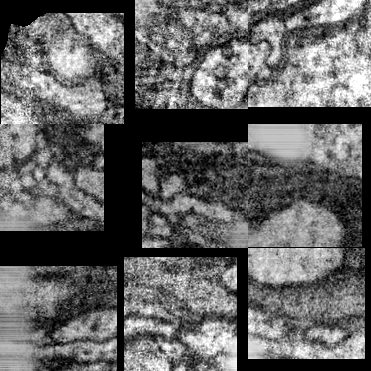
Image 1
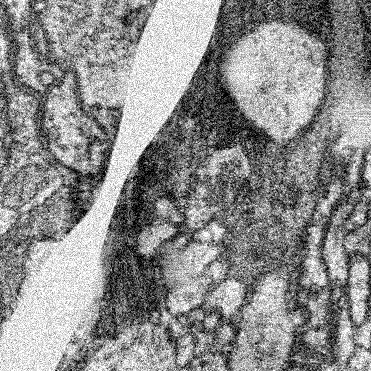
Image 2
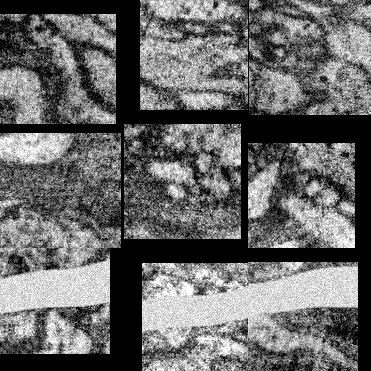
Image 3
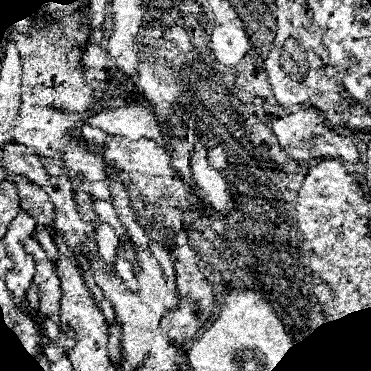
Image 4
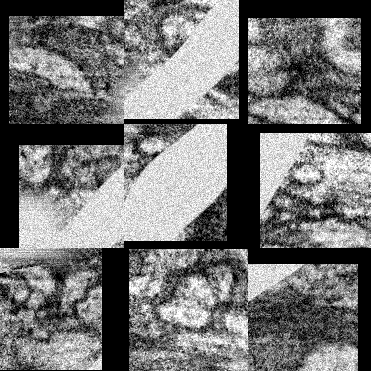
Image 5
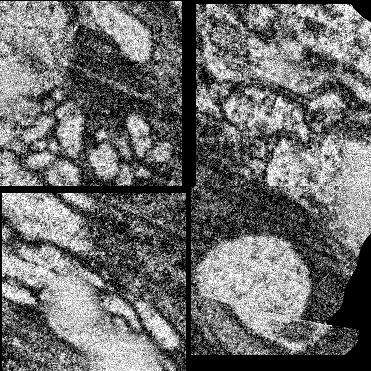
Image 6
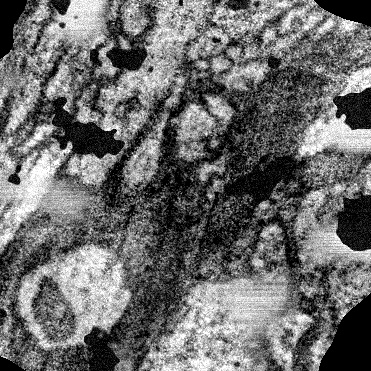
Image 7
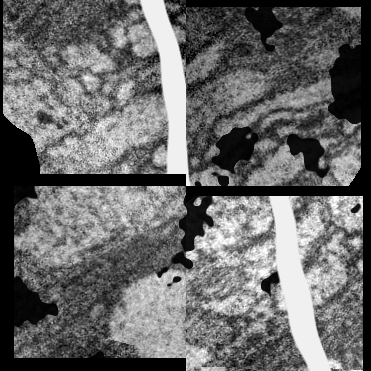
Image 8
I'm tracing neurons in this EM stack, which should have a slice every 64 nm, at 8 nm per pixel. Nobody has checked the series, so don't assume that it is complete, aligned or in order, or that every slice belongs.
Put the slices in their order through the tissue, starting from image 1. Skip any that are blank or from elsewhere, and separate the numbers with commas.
1, 2, 6, 8, 7, 5, 3, 4

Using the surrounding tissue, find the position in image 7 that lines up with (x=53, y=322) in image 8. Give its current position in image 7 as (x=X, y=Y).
(x=167, y=236)

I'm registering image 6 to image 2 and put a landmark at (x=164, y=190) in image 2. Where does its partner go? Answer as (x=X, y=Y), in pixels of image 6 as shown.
(x=174, y=157)

